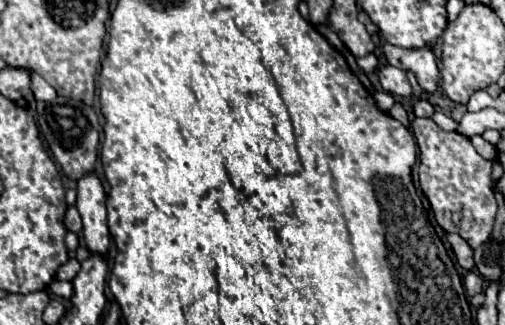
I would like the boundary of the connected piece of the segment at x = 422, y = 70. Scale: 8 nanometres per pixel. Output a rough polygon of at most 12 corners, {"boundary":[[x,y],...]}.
{"boundary":[[384,43],[386,61],[412,71],[426,93],[440,83],[432,47],[404,49]]}

